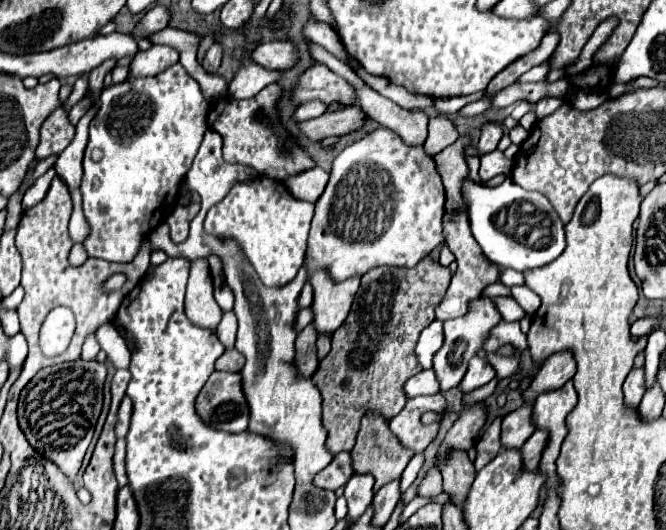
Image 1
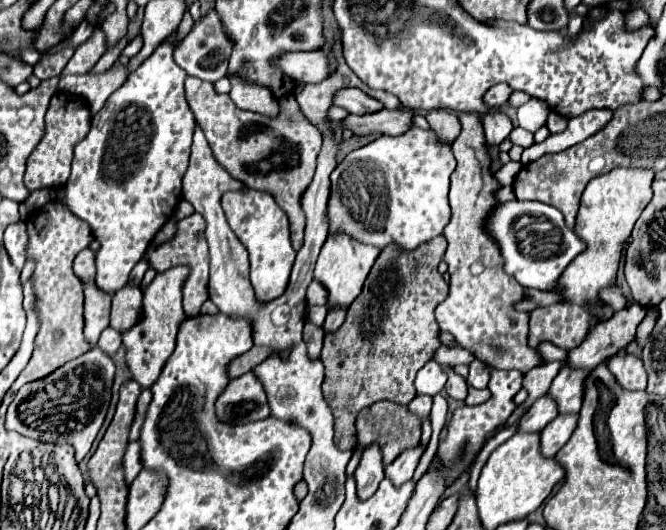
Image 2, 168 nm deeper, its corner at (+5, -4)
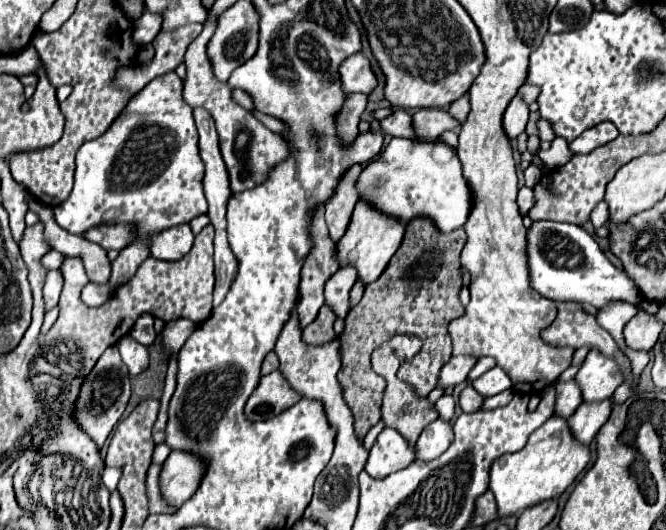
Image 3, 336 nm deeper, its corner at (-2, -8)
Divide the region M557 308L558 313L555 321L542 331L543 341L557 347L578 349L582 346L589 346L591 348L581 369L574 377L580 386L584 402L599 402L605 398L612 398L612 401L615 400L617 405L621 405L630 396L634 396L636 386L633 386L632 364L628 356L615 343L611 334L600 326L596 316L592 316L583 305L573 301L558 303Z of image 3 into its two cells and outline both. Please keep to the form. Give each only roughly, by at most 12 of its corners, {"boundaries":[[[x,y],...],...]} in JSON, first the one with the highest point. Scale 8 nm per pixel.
{"boundaries":[[[558,303],[542,331],[552,346],[589,346],[615,358],[626,379],[613,392],[617,405],[634,396],[628,356],[583,305]],[[591,349],[574,377],[584,402],[612,398],[626,379],[615,358]]]}

